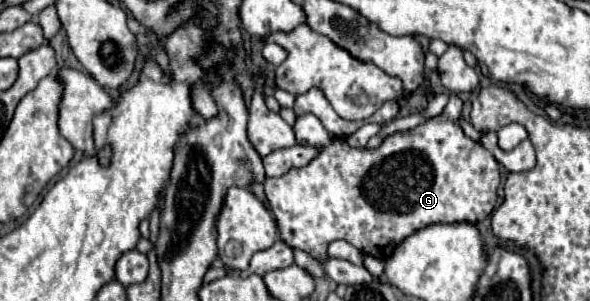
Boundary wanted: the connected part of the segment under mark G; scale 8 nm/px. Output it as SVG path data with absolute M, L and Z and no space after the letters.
M457 94L449 96L445 110L415 126L413 130L387 136L379 148L355 148L345 140L333 140L333 144L319 150L319 154L301 168L291 168L279 178L265 178L265 194L271 204L281 240L289 246L301 248L315 260L327 256L327 246L333 240L347 240L363 254L387 258L395 246L419 228L429 224L477 224L485 220L497 202L499 188L499 164L495 156L465 136L457 124L461 118L463 102Z

